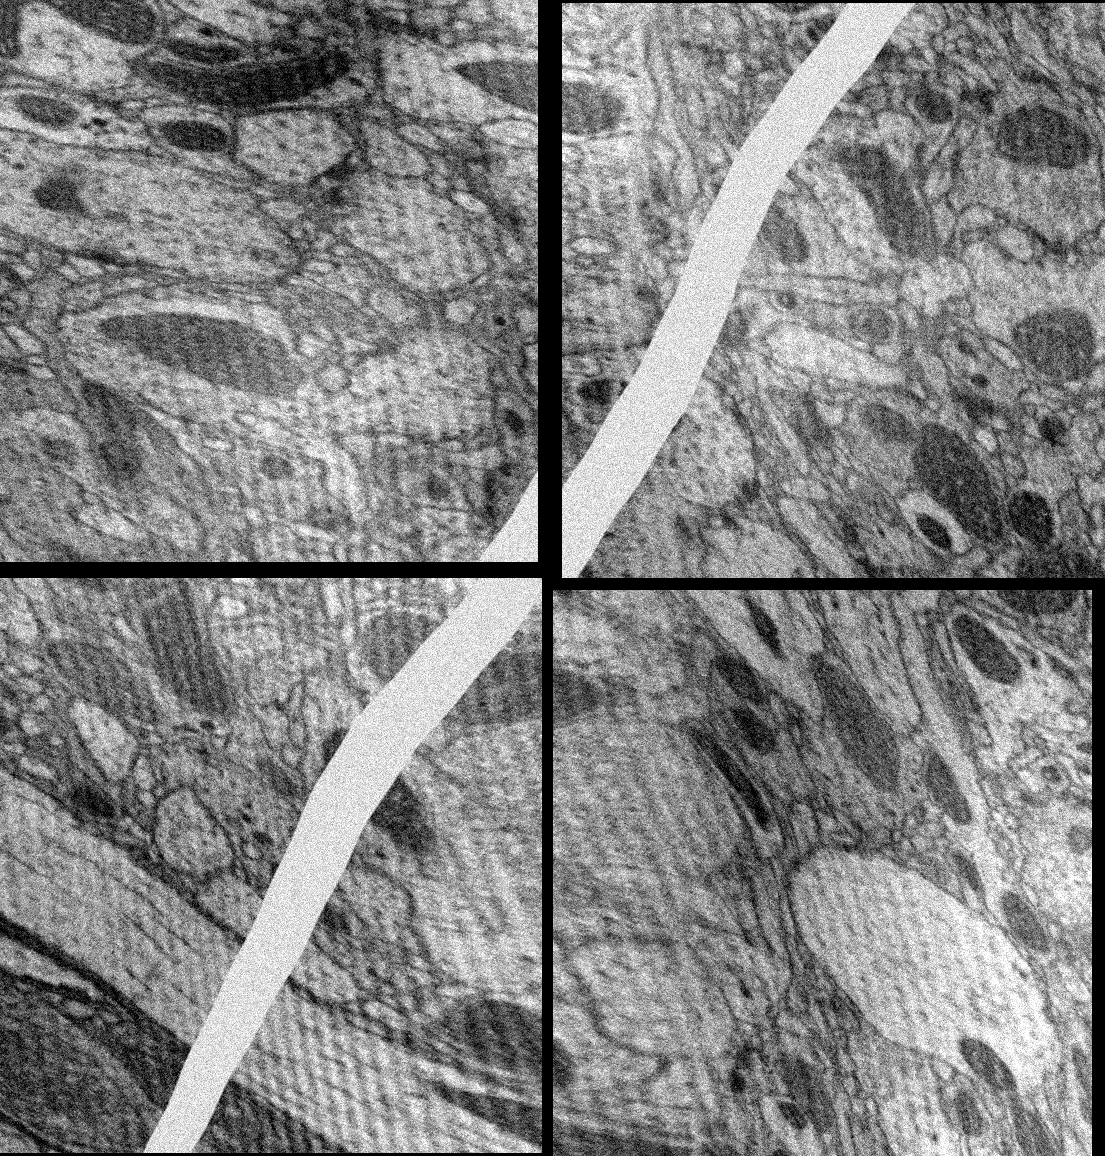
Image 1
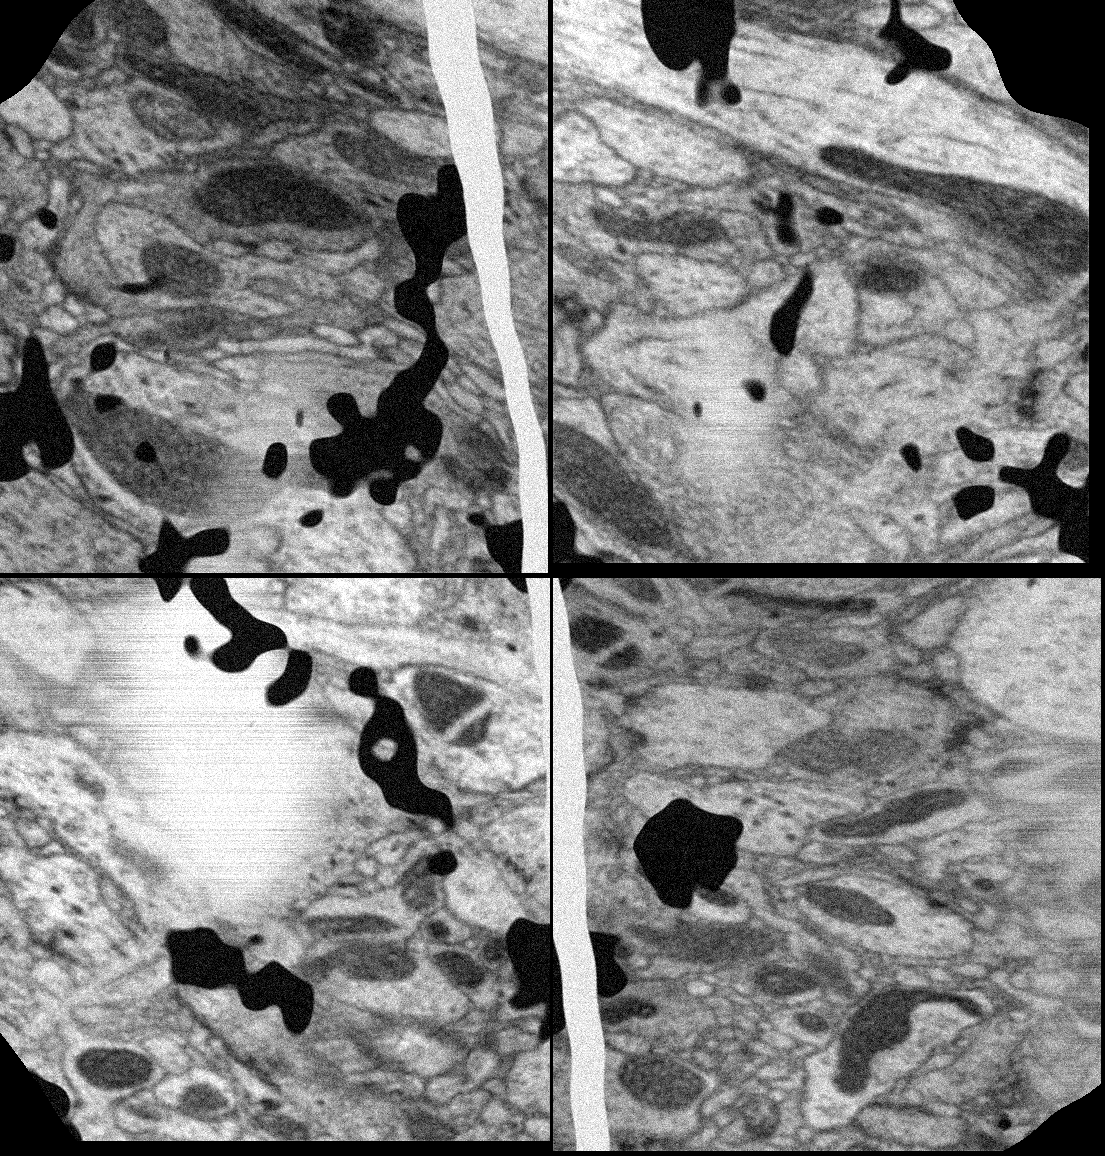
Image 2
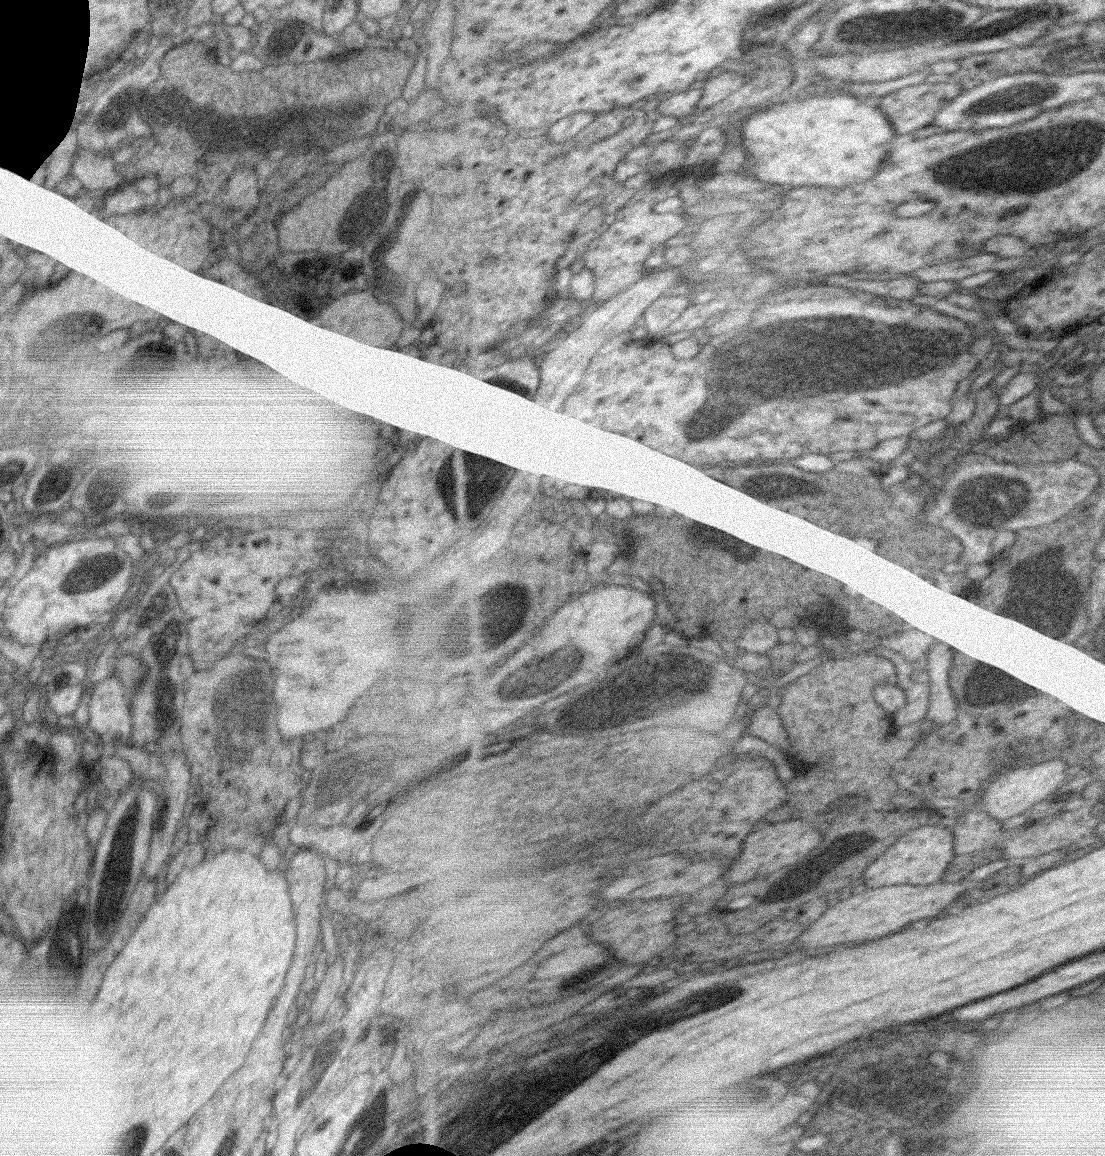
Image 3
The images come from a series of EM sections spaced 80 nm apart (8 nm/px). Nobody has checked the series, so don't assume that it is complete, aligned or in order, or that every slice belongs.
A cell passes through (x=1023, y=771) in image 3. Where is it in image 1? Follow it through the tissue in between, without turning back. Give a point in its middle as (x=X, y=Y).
(x=112, y=749)

